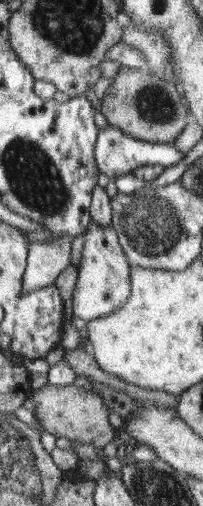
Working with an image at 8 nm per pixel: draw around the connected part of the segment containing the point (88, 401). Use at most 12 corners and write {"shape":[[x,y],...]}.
{"shape":[[81,384],[34,396],[46,432],[106,447],[121,438],[104,399]]}

